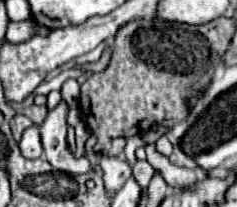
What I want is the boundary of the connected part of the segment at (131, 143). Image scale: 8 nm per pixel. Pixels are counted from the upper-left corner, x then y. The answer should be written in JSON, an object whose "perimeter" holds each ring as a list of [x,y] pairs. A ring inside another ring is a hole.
{"perimeter":[[[140,133],[135,134],[126,139],[126,145],[124,148],[124,153],[128,163],[132,166],[136,163],[137,158],[135,156],[135,150],[140,146],[143,146],[144,142]]]}

